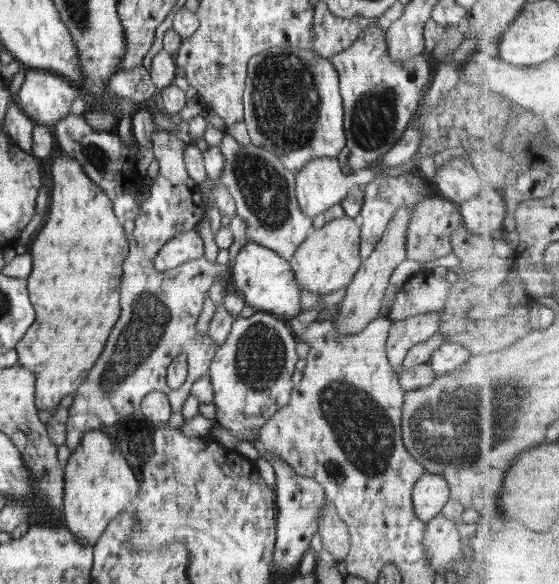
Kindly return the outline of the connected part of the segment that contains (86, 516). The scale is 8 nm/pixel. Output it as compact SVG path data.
M91 430L83 434L79 447L71 452L64 467L64 521L77 543L94 546L109 522L129 507L133 498L138 495L139 487L139 481L135 478L127 459L105 433L101 430Z

